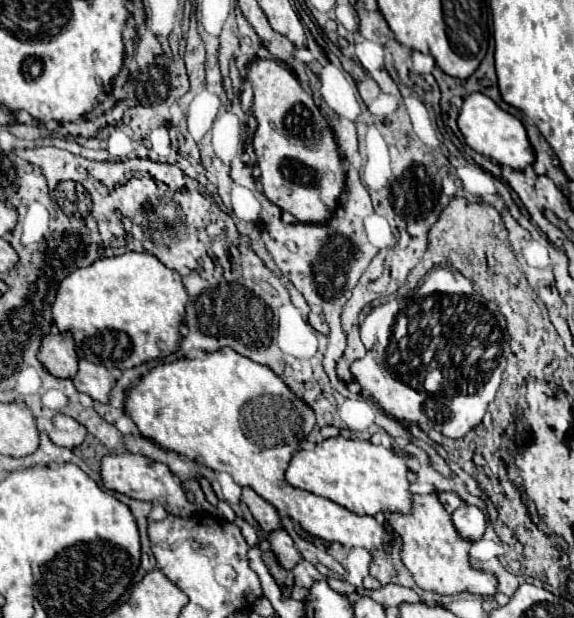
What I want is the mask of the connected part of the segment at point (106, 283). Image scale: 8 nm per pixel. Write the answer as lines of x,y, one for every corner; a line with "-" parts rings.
124,253
120,257
102,257
90,267
76,269
68,275
58,289
52,305
52,317
60,331
70,333
76,341
78,353
92,363
100,363
112,369
130,369
150,359
172,355
180,349
180,325
186,315
186,289
180,273
162,265
154,255
148,253

